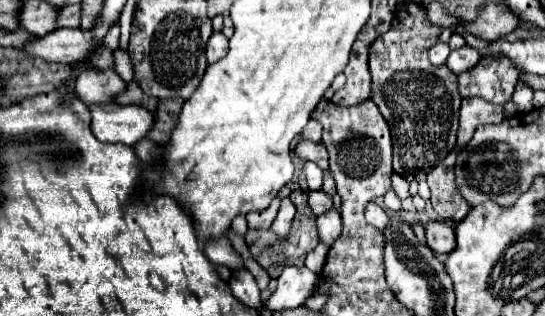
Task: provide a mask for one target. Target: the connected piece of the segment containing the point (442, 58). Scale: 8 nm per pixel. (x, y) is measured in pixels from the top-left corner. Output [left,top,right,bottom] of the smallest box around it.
[430,42,450,66]

